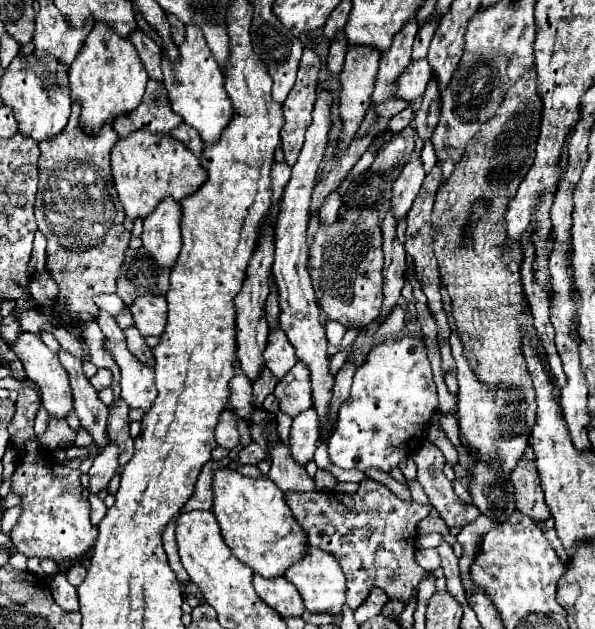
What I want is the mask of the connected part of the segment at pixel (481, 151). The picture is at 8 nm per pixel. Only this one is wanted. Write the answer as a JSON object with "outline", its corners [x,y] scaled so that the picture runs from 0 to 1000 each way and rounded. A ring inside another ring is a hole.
{"outline":[[[894,105],[884,121],[877,118],[877,124],[857,137],[830,188],[824,188],[824,194],[817,194],[787,226],[776,254],[736,302],[726,337],[726,391],[736,410],[739,442],[760,474],[780,566],[813,610],[840,610],[881,623],[887,649],[901,645],[901,633],[874,556],[877,534],[887,528],[908,563],[914,563],[914,553],[908,550],[891,486],[877,467],[874,420],[881,404],[874,385],[857,385],[857,391],[844,391],[844,385],[850,385],[847,340],[901,248],[908,191],[911,159],[904,156],[904,124]],[[803,315],[817,315],[824,328],[793,366],[793,378],[783,378],[780,362],[790,350],[790,324],[803,321]]]}

